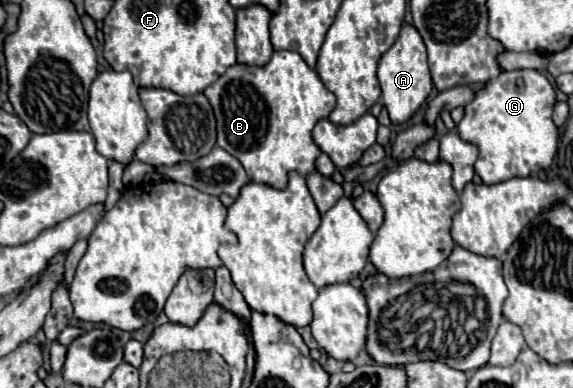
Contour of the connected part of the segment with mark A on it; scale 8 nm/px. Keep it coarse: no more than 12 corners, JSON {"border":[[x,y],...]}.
{"border":[[413,24],[379,60],[393,124],[433,90],[425,44]]}

